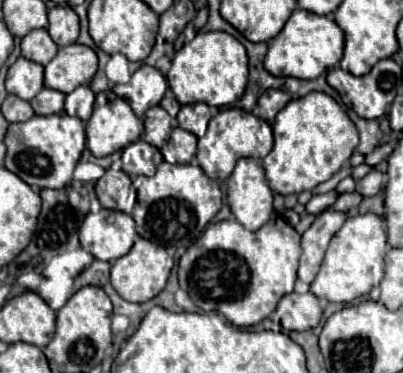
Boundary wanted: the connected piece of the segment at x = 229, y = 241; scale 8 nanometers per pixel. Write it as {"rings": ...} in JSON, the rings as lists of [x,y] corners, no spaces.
{"rings":[[[280,215],[258,231],[244,229],[236,219],[218,221],[180,257],[178,281],[202,311],[214,311],[236,327],[250,327],[266,319],[278,301],[294,291],[300,253],[300,235]]]}

